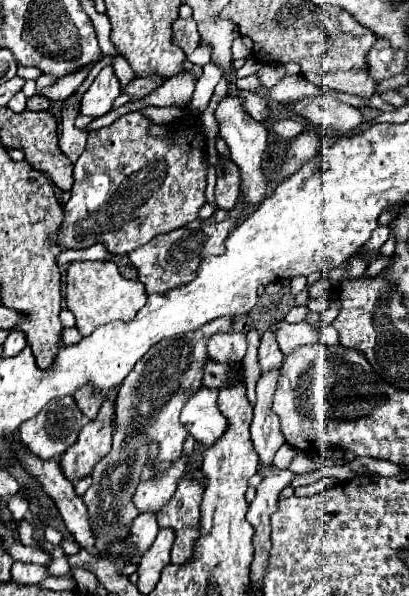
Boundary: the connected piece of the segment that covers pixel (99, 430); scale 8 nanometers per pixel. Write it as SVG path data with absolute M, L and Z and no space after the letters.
M112 388L112 392L106 394L104 404L100 406L100 412L96 414L96 420L90 420L86 426L82 426L76 444L72 444L64 452L60 466L68 480L80 480L88 476L94 464L110 452L116 394L118 394L116 388Z

